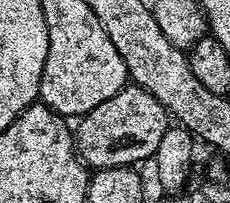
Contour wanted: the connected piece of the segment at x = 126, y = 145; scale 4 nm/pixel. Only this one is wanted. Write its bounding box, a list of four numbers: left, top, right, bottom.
[74,85,170,168]

